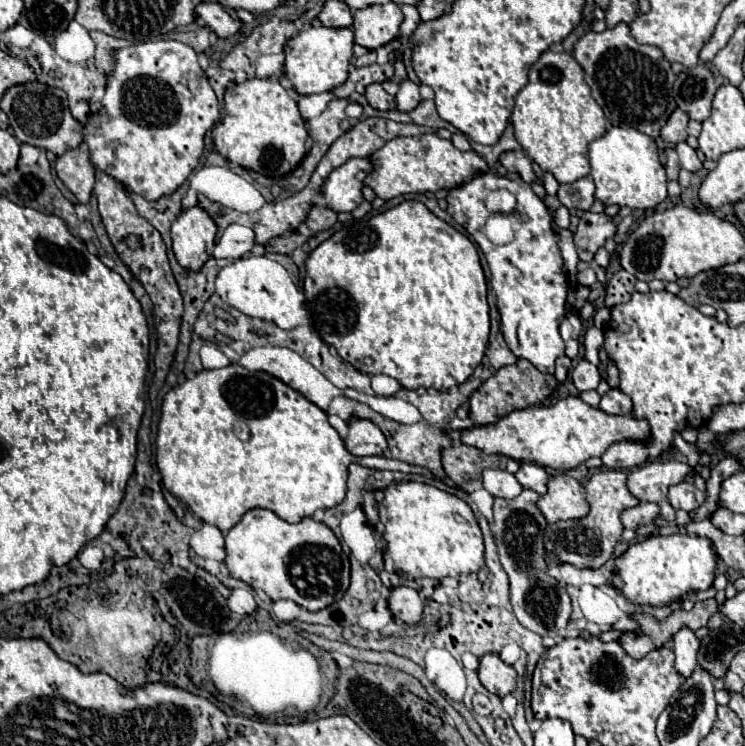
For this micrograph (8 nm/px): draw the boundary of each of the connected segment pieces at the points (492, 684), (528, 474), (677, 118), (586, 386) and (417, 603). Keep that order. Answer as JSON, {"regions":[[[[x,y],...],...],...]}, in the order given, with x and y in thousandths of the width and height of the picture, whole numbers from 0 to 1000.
{"regions":[[[[651,877],[646,882],[646,890],[643,890],[643,912],[646,917],[667,930],[667,933],[678,933],[683,928],[691,925],[691,914],[694,914],[694,901],[689,893],[678,890],[670,877]]],[[[702,619],[691,638],[702,654],[713,654],[723,662],[734,660],[734,643],[740,641],[740,635],[729,625],[715,622],[715,619]]],[[[906,147],[898,158],[898,164],[887,172],[887,185],[901,190],[901,193],[911,193],[922,185],[922,164],[925,164],[925,155],[917,150],[917,147]]],[[[783,480],[769,493],[766,507],[769,507],[769,515],[777,525],[788,525],[788,523],[799,523],[804,517],[807,501],[804,501],[804,493],[799,488],[793,488],[791,483]]],[[[533,786],[525,791],[522,799],[522,815],[530,826],[530,831],[541,831],[546,836],[560,836],[568,828],[568,818],[570,818],[570,802],[565,802],[565,796],[554,788],[546,786]]]]}

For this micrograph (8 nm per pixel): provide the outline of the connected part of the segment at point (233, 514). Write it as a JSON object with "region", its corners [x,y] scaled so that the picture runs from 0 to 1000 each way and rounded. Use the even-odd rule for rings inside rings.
{"region":[[[307,488],[291,496],[270,496],[262,507],[227,523],[219,536],[211,579],[211,627],[219,638],[219,649],[235,665],[246,668],[246,673],[272,700],[291,705],[297,713],[307,713],[323,697],[323,692],[340,681],[358,681],[374,694],[396,702],[404,694],[420,692],[420,686],[428,681],[436,684],[460,673],[466,625],[474,619],[505,630],[566,635],[604,653],[613,653],[601,639],[587,641],[572,627],[541,618],[515,611],[471,611],[431,547],[417,542],[417,536],[377,509],[356,499],[329,496],[321,488]],[[318,563],[326,563],[337,576],[337,587],[332,592],[323,592],[313,582],[313,568]]]}

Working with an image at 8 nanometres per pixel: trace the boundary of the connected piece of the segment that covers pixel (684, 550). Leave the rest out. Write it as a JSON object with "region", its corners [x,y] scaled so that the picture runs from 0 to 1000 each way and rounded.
{"region":[[[877,716],[847,729],[831,748],[826,748],[826,767],[836,780],[831,791],[844,807],[866,812],[895,812],[919,799],[933,802],[938,791],[949,791],[957,783],[960,761],[962,756],[954,727],[925,716]]]}

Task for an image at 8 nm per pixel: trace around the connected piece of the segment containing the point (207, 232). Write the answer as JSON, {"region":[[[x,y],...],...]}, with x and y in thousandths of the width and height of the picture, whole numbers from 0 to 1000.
{"region":[[[267,273],[243,284],[230,300],[232,338],[246,359],[267,362],[286,340],[291,300]]]}

